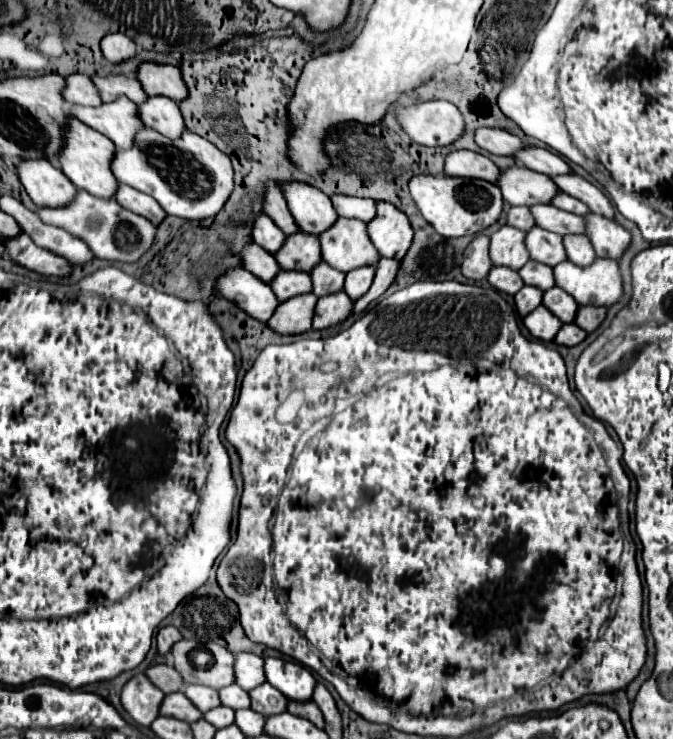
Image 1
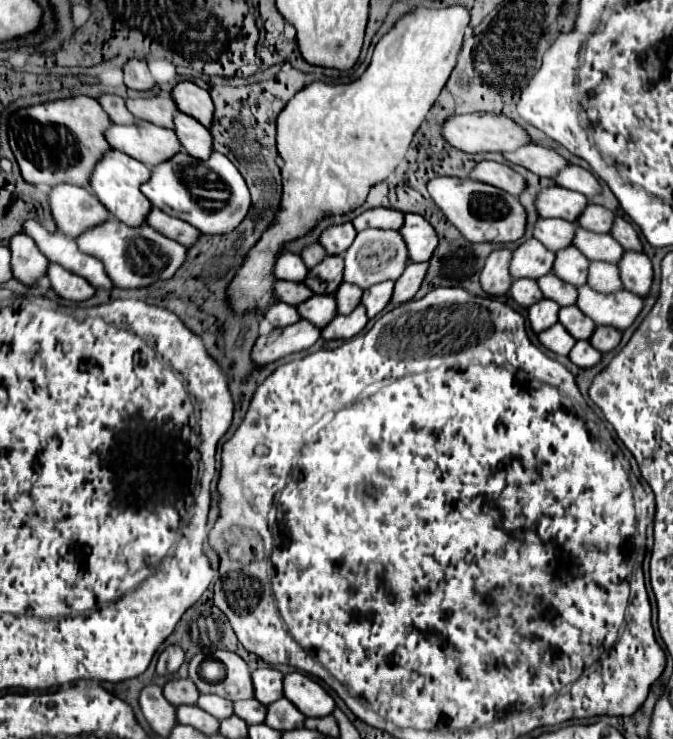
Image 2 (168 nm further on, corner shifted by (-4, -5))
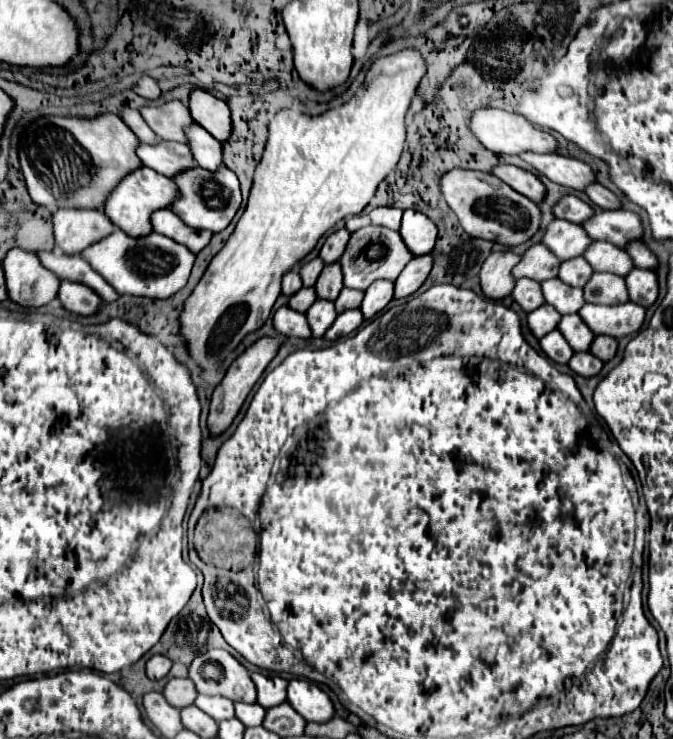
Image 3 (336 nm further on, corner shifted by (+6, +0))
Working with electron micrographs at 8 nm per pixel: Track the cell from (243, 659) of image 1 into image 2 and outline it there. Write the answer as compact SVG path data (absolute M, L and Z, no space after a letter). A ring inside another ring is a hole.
M270 667L254 671L252 681L254 681L254 689L256 689L256 699L264 705L270 705L270 703L282 699L284 697L282 679L284 679L284 675Z

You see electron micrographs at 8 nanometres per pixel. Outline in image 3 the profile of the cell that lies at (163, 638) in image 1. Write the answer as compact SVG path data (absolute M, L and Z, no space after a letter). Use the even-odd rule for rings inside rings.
M154 654L148 662L146 662L146 674L150 680L160 680L168 674L168 670L172 668L172 660L168 656L162 654Z

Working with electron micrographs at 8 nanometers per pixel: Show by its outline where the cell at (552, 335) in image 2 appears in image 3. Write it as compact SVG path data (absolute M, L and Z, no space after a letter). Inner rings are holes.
M552 330L546 334L546 338L540 338L540 348L548 358L552 358L558 364L566 364L574 354L574 350L568 346L568 342L558 330Z

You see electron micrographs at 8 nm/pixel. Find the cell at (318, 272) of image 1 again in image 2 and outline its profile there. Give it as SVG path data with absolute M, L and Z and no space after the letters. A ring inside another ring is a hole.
M342 283L342 289L338 289L334 297L338 301L338 313L350 315L350 311L354 311L362 301L362 289L350 283Z

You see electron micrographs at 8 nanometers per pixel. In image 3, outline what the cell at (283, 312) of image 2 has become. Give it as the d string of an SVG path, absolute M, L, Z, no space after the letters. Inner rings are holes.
M280 306L280 308L274 312L272 324L274 324L274 330L276 330L278 334L296 336L296 338L310 338L310 336L312 336L304 314L296 312L296 310L288 308L288 306Z

